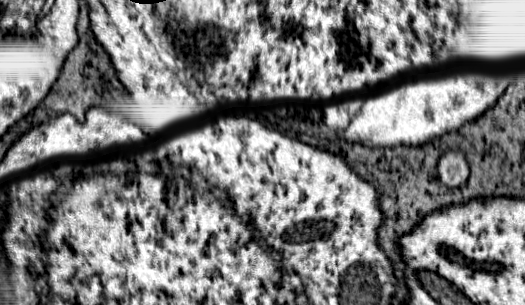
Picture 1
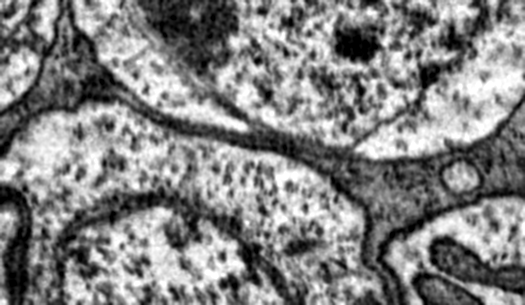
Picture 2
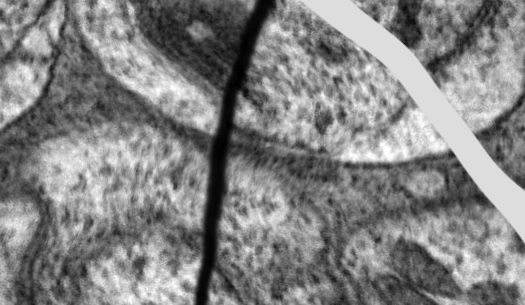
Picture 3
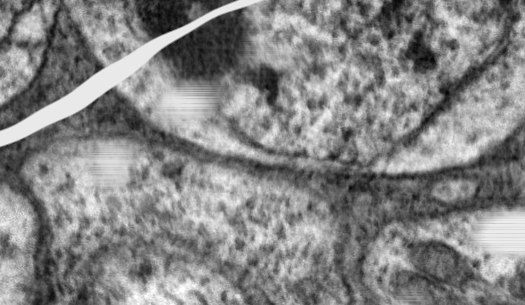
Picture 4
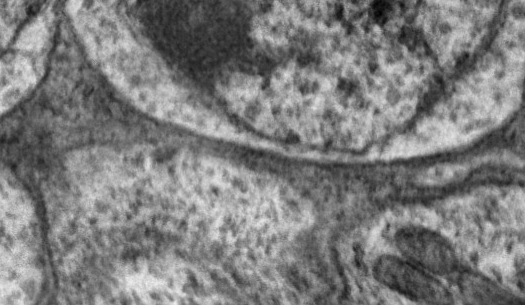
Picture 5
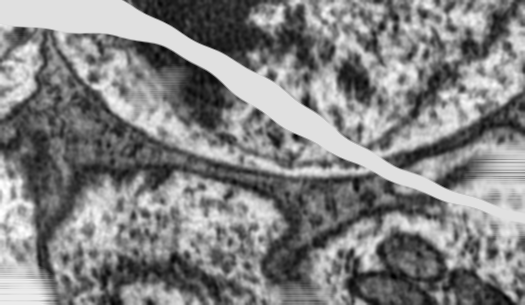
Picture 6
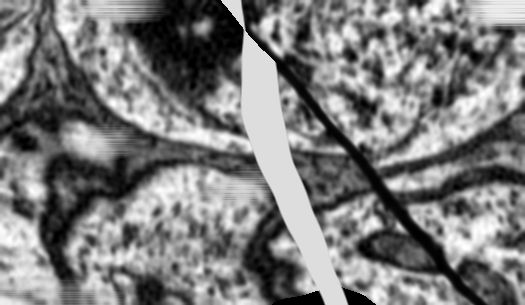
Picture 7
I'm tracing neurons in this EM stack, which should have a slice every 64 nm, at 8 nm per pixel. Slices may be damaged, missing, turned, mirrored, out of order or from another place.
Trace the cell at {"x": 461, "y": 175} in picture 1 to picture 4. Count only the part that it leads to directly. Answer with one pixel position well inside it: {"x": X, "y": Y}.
{"x": 453, "y": 192}

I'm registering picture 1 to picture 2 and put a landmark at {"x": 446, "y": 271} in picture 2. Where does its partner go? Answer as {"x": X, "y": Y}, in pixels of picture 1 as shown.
{"x": 433, "y": 259}

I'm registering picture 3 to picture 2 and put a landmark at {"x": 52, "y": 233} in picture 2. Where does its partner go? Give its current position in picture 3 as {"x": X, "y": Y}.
{"x": 56, "y": 246}

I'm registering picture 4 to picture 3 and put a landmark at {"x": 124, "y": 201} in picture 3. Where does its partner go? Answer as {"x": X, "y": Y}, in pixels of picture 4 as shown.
{"x": 121, "y": 200}

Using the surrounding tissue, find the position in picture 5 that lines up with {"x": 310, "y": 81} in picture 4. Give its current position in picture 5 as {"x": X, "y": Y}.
{"x": 304, "y": 68}

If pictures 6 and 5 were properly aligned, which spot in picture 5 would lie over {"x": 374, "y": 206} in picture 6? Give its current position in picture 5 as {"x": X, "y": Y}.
{"x": 376, "y": 195}

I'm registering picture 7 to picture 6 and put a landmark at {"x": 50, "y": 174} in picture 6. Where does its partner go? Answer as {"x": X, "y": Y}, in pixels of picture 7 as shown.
{"x": 35, "y": 171}

